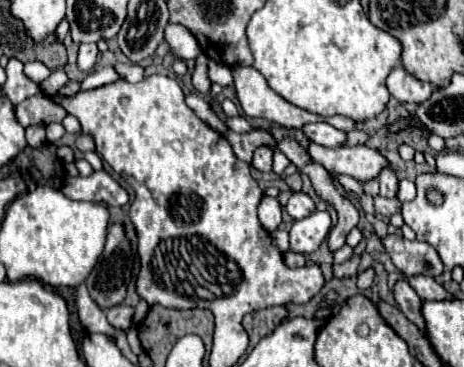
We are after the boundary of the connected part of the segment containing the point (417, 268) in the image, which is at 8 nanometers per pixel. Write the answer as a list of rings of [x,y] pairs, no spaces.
[[[387,235],[383,239],[383,245],[393,261],[393,265],[405,275],[427,275],[427,277],[439,277],[443,273],[443,261],[439,259],[437,251],[425,243],[425,241],[407,241],[397,235]]]

